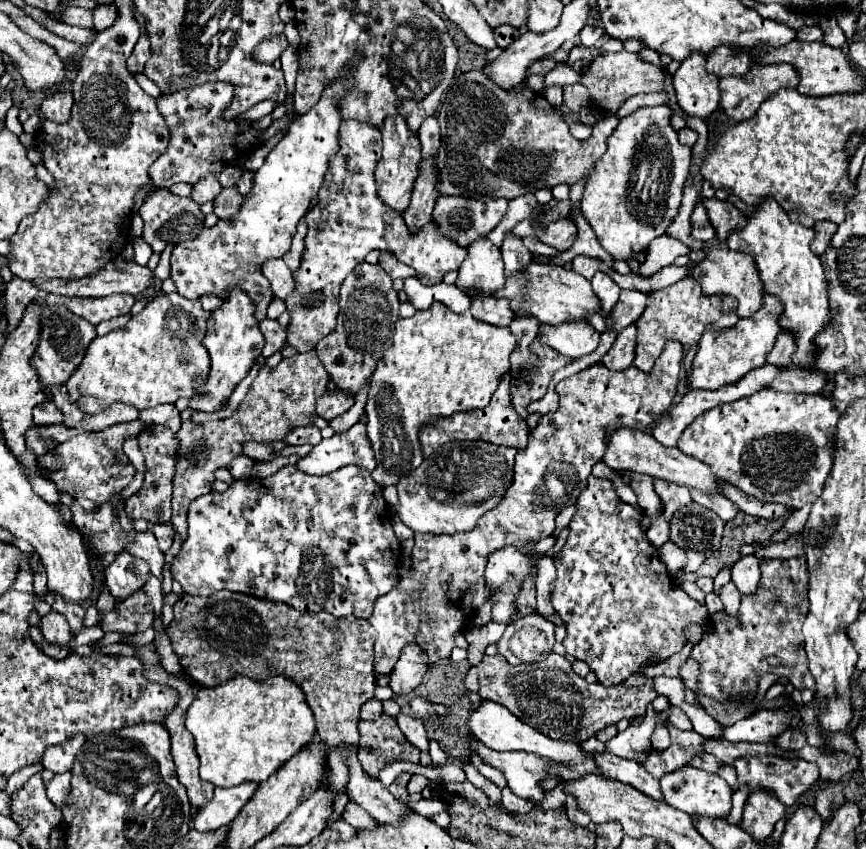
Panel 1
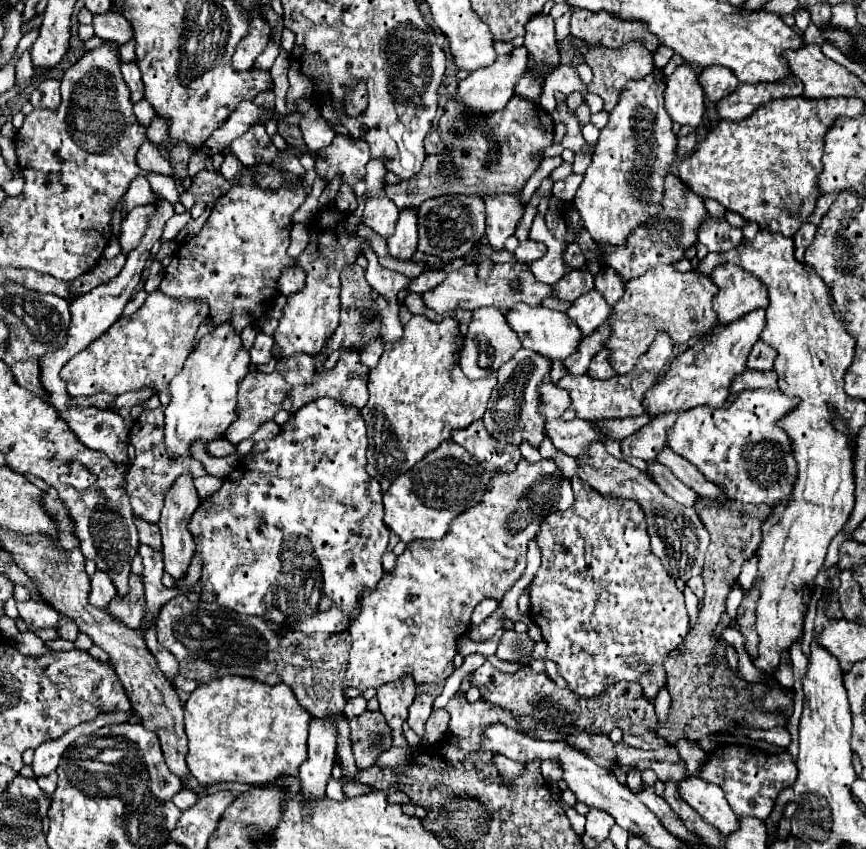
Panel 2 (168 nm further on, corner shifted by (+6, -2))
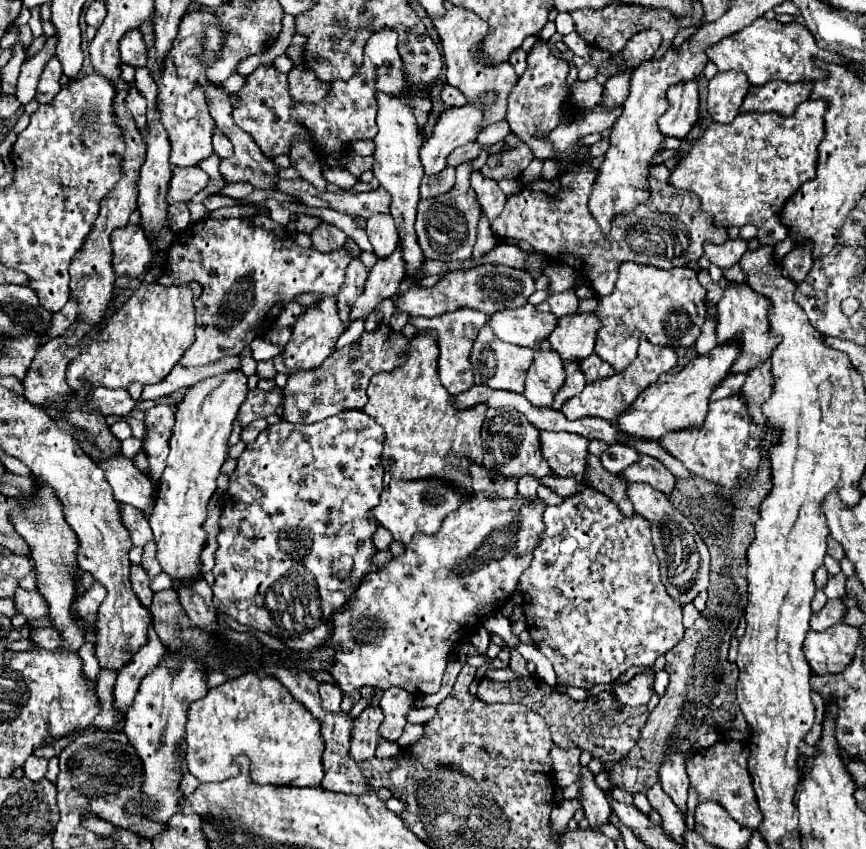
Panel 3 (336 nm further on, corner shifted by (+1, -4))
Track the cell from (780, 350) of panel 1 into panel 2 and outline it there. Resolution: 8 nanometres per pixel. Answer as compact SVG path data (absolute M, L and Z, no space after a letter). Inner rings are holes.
M756 341L746 367L756 369L756 371L772 371L774 359L776 359L776 351L772 351L772 347L766 345L764 341Z

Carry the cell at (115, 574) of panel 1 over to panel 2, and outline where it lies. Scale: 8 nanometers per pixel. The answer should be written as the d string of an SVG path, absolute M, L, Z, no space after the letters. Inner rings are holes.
M96 571L92 575L92 589L90 589L90 603L98 609L106 609L108 603L114 599L116 589L112 585L112 579L108 577L108 573L100 573Z

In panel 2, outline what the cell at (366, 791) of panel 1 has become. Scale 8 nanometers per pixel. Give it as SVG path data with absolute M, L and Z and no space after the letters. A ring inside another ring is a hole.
M186 595L174 597L164 605L156 619L158 643L168 649L180 663L180 675L188 679L196 679L200 683L210 683L224 675L240 675L252 677L266 685L286 683L292 687L298 703L312 717L334 717L338 721L338 753L342 773L348 777L356 775L356 763L350 745L350 727L348 719L344 719L344 703L346 697L342 691L344 671L322 671L316 661L306 659L296 653L292 645L280 645L282 635L276 633L276 623L264 621L252 615L240 615L224 609L216 603L192 603Z

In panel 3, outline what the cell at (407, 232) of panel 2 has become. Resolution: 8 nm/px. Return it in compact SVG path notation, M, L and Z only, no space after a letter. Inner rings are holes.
M401 245L389 255L389 259L385 257L385 259L377 261L369 273L363 295L351 307L351 319L369 315L383 299L395 295L401 279L405 277L405 271L407 271L405 267L407 267L407 263L403 259Z

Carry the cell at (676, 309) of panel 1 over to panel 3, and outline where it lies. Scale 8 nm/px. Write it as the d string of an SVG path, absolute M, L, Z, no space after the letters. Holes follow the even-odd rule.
M633 261L619 267L619 279L615 291L607 297L599 297L595 313L603 321L597 335L595 353L613 365L615 371L625 371L637 357L639 337L645 333L655 345L691 347L701 335L699 307L705 305L707 289L697 281L697 273L687 267L663 271L657 267L639 267Z

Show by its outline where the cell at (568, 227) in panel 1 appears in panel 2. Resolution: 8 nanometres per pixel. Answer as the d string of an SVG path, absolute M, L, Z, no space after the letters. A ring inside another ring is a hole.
M532 239L520 243L520 245L512 251L514 259L516 259L518 263L526 263L526 265L530 265L532 261L544 257L544 253L546 253L546 245L544 245L544 243L538 243L538 241L532 241Z

